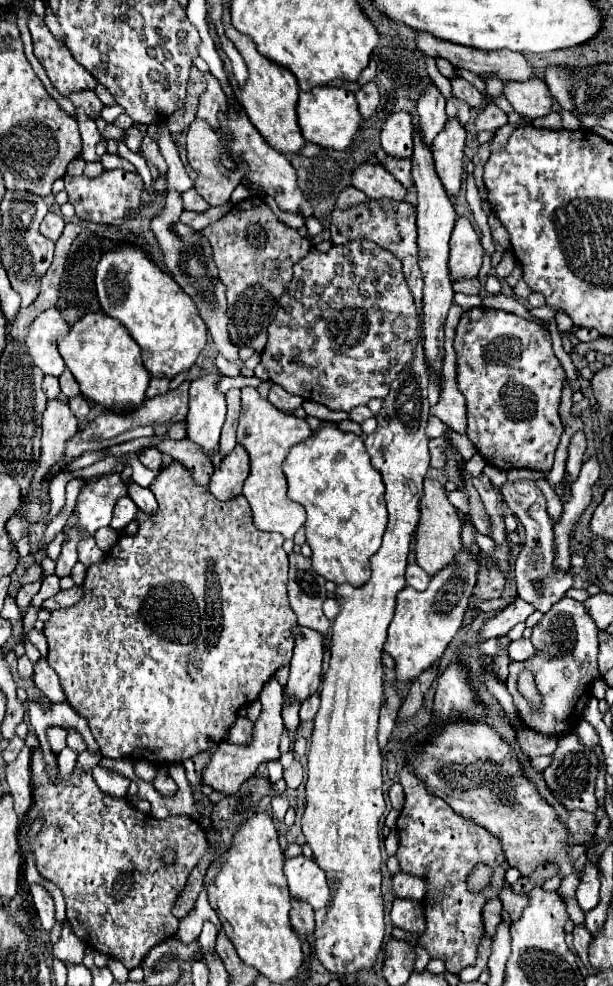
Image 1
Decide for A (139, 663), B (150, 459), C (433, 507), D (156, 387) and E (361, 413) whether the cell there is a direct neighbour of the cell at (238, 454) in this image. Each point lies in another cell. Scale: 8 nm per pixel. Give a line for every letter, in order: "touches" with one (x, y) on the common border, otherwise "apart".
A: touches (221, 499)
B: apart
C: apart
D: apart
E: apart

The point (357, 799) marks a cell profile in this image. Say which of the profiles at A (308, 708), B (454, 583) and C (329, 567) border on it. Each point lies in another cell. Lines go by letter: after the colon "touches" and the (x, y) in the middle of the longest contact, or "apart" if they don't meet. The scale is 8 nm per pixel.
A: touches (318, 706)
B: touches (391, 617)
C: touches (385, 525)

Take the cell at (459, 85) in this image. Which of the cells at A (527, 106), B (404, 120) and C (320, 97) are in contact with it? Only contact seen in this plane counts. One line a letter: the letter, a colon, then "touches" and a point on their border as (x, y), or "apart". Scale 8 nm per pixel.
A: apart
B: apart
C: apart

